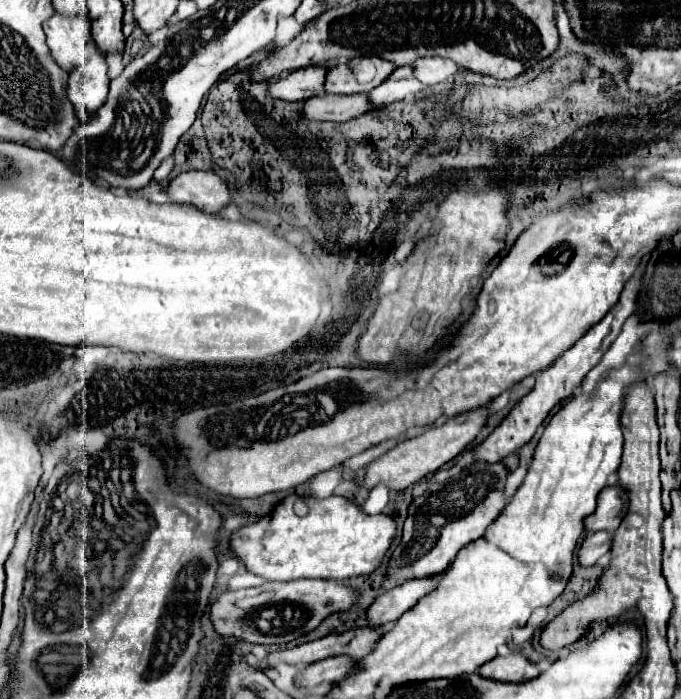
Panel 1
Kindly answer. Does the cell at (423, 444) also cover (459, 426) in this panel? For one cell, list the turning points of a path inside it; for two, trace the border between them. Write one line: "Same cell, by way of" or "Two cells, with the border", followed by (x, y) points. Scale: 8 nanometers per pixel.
Same cell, by way of (443, 438)

